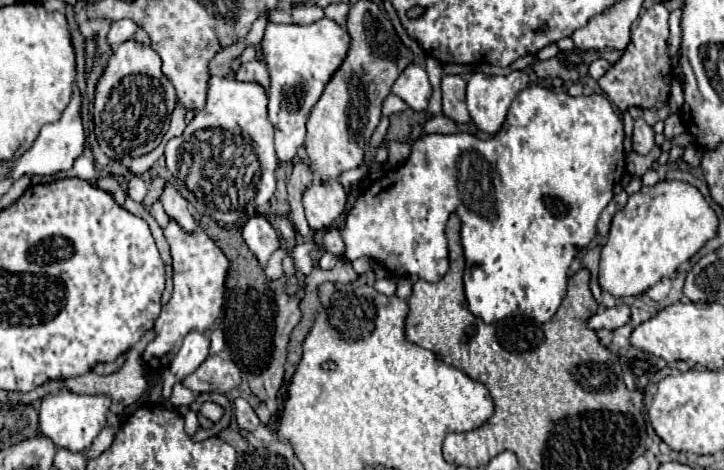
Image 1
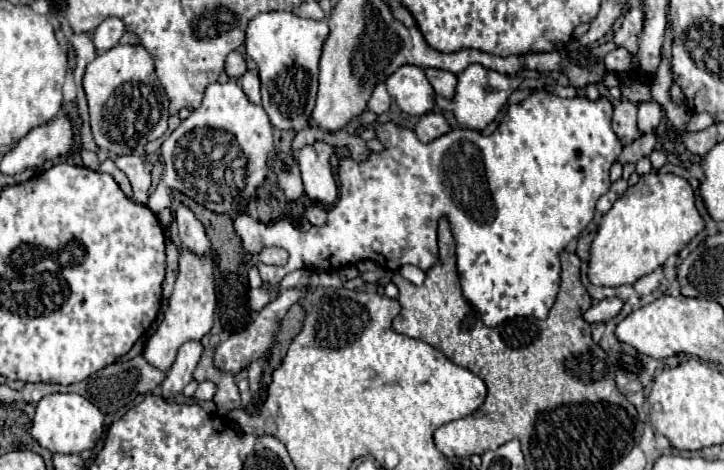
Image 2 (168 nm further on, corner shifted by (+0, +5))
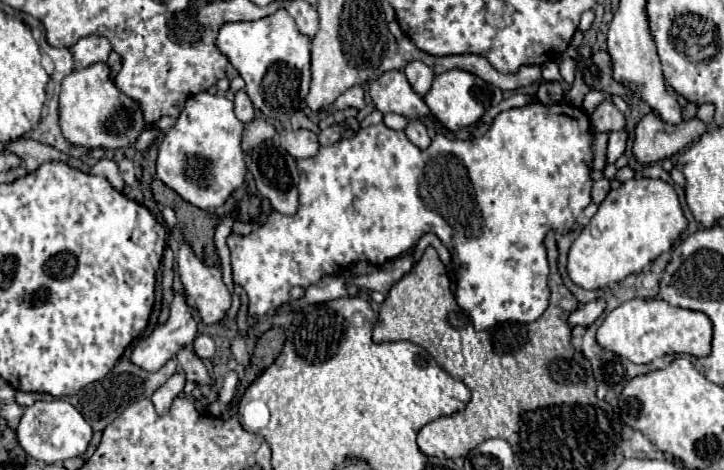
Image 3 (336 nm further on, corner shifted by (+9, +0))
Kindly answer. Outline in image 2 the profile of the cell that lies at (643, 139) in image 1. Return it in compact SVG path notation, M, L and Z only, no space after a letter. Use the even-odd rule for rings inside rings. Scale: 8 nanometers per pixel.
M620 99L614 105L614 115L612 115L612 129L618 135L618 139L622 141L622 145L632 143L636 137L640 137L642 133L636 127L636 105L628 99Z

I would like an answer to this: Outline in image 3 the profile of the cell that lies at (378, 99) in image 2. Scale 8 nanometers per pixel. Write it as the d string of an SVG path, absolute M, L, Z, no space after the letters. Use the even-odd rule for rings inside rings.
M353 86L351 90L347 90L347 94L339 96L335 102L337 110L345 110L345 108L365 108L365 92L361 86Z

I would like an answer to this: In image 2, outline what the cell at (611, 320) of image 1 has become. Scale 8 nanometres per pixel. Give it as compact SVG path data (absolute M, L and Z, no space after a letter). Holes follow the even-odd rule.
M610 297L610 299L602 299L598 303L594 303L582 317L588 323L598 323L598 321L608 321L612 317L616 317L622 309L622 301L618 297Z

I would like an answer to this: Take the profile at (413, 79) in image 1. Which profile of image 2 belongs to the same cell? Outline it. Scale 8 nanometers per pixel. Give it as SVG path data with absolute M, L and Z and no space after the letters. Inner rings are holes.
M402 65L388 77L386 89L390 97L394 97L396 105L408 115L420 117L434 109L434 89L422 67Z

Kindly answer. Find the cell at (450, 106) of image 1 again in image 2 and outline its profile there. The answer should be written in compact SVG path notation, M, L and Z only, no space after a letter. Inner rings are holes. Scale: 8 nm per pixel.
M432 67L424 69L424 73L426 73L430 85L434 87L434 91L438 95L442 95L446 99L450 99L454 95L454 89L456 89L456 83L458 83L458 79L456 79L454 73L444 71L444 69L432 69Z

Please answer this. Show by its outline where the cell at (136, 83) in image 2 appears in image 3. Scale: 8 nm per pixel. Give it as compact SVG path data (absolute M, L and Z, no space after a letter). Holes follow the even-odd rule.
M97 62L87 68L77 68L65 76L61 84L61 130L71 144L103 150L119 150L135 144L139 134L145 130L145 118L141 104L123 94L111 80L111 68L107 62Z

